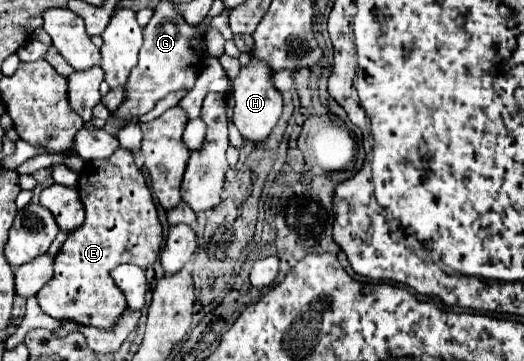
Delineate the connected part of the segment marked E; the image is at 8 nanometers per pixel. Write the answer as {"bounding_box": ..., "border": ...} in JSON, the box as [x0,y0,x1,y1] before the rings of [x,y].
{"bounding_box":[37,147,163,331],"border":[[[123,147],[109,159],[85,163],[77,191],[87,211],[85,223],[67,235],[67,241],[55,257],[55,275],[37,293],[37,301],[51,317],[67,317],[79,325],[111,331],[119,315],[127,309],[125,295],[111,277],[113,267],[121,263],[151,267],[161,250],[163,230],[145,177],[137,169],[133,153]]]}

